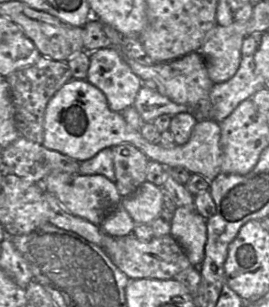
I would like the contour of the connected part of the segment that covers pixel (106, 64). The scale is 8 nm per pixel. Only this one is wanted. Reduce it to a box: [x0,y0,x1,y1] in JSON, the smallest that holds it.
[87,46,142,112]

